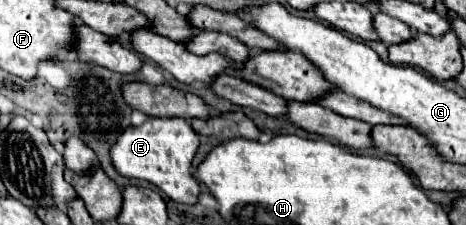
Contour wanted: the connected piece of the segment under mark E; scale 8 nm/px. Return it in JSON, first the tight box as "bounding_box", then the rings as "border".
{"bounding_box":[111,117,199,205],"border":[[[179,117],[171,119],[147,119],[139,127],[127,127],[119,133],[117,143],[111,147],[111,163],[123,177],[143,179],[157,185],[167,197],[177,203],[193,205],[199,195],[199,183],[191,173],[191,161],[199,147],[199,135],[191,129],[191,123]]]}

